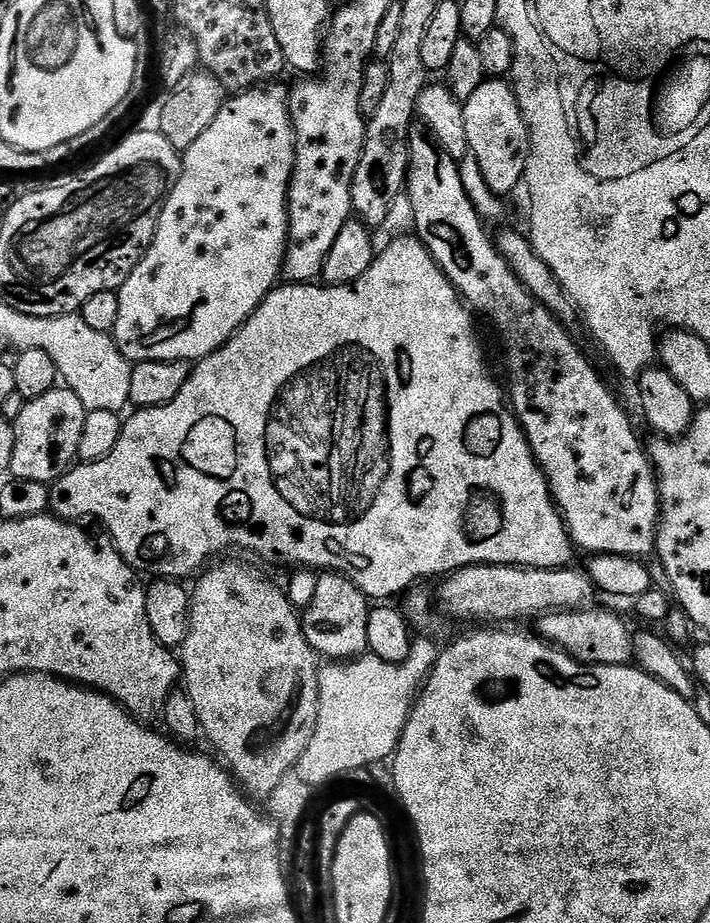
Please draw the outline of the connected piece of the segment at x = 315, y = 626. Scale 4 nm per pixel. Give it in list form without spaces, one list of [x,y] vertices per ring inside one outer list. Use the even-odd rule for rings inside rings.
[[[325,571],[319,577],[314,600],[303,609],[302,623],[310,646],[329,661],[347,660],[368,652],[369,597],[353,580],[338,572]]]

